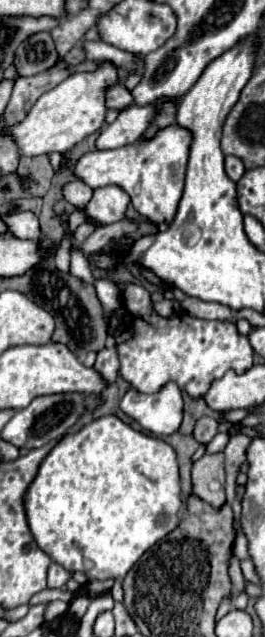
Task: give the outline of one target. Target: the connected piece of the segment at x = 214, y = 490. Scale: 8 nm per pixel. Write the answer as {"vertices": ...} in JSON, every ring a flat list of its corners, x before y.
{"vertices":[[223,453,203,455,193,463,191,471,193,493,207,501,211,507,225,505,225,469,223,469]]}

